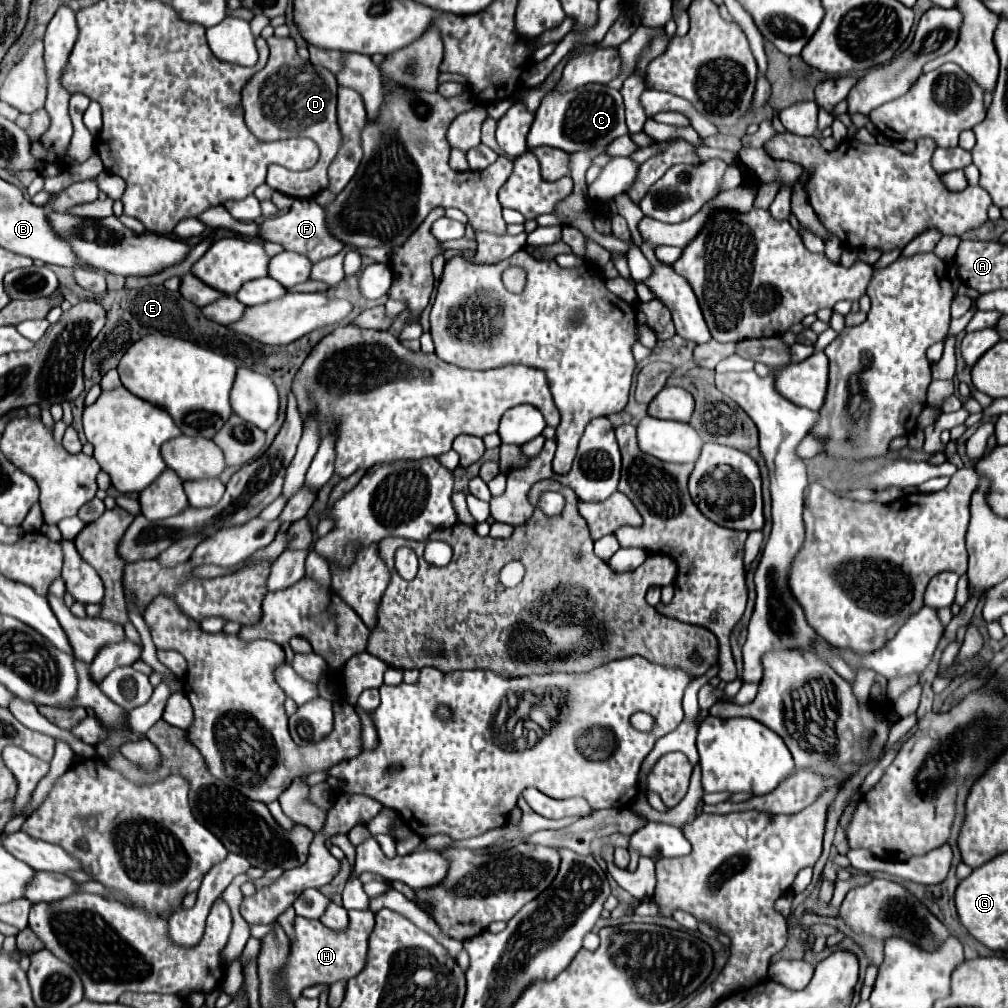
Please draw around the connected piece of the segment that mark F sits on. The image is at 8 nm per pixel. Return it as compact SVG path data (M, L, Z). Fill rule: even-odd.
M313 198L295 200L287 214L263 220L263 222L259 222L259 226L261 226L261 234L259 234L261 240L279 242L281 246L285 246L285 250L293 250L293 252L305 254L311 262L317 262L317 260L327 258L327 256L335 256L345 246L343 242L339 242L327 230L327 214L323 214L323 208Z

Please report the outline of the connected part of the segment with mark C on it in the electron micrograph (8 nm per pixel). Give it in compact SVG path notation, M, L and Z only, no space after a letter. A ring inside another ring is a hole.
M587 84L579 90L567 94L549 92L541 106L537 108L533 126L527 134L527 146L557 146L565 152L581 150L577 146L605 148L615 138L627 134L625 126L625 106L619 90L613 90L603 84Z

